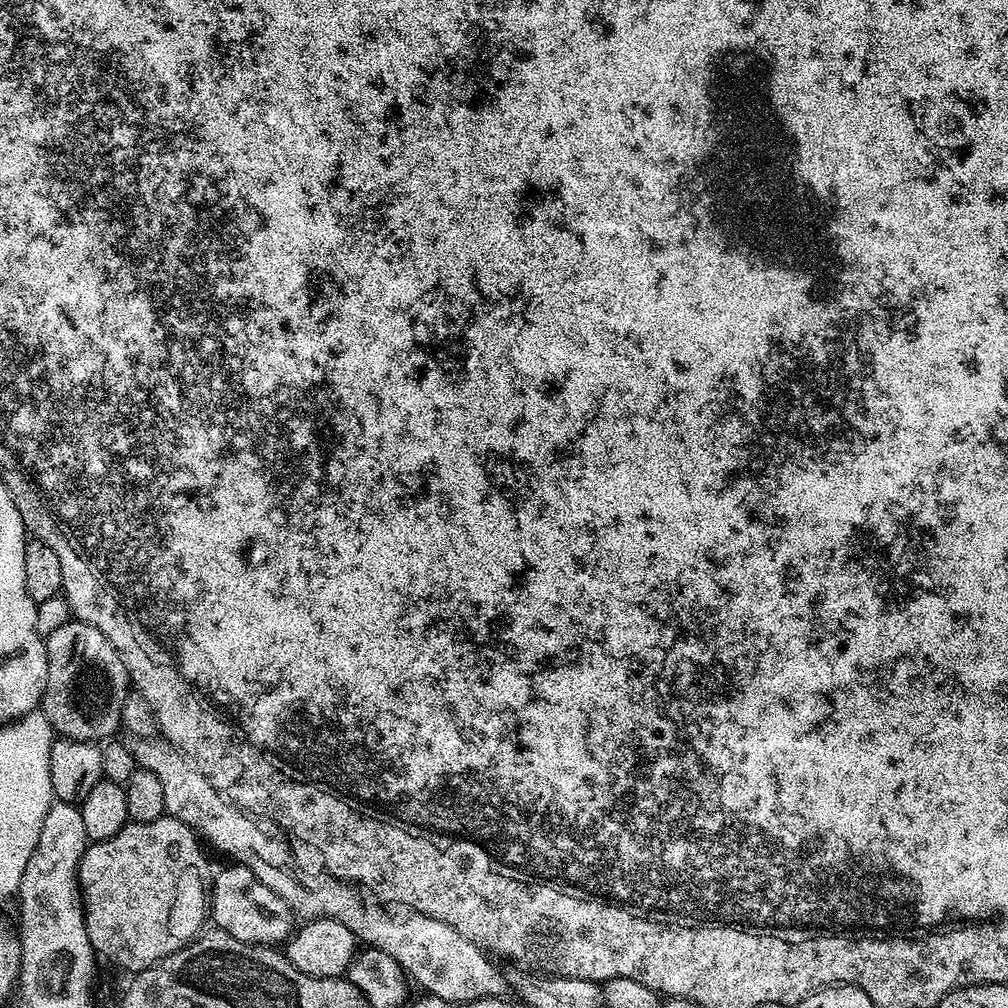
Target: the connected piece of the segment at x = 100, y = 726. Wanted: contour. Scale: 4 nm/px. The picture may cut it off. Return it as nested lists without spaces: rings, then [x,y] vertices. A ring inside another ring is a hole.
[[[71,619],[66,622],[66,626],[61,626],[59,630],[54,630],[54,634],[46,637],[48,646],[48,669],[46,670],[46,690],[42,701],[42,711],[46,714],[46,718],[50,722],[53,733],[57,737],[65,740],[87,740],[89,742],[104,742],[109,738],[117,735],[116,731],[121,731],[122,721],[124,719],[124,703],[130,695],[130,681],[128,679],[128,667],[124,665],[124,659],[118,654],[118,650],[114,650],[114,646],[106,638],[106,634],[102,634],[102,630],[98,630],[94,626],[84,624],[78,619]]]

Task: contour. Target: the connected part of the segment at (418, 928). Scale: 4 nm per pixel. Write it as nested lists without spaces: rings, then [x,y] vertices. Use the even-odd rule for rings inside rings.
[[[159,735],[138,736],[127,741],[128,749],[139,767],[150,770],[150,774],[156,775],[158,783],[162,786],[162,798],[166,802],[165,813],[182,822],[193,832],[199,834],[205,841],[209,840],[224,856],[233,856],[231,859],[237,864],[243,864],[249,868],[270,890],[278,895],[294,909],[295,915],[300,918],[319,918],[329,916],[332,920],[342,922],[356,935],[357,941],[373,948],[380,948],[386,954],[390,954],[400,964],[401,969],[413,981],[421,984],[423,991],[429,996],[446,998],[446,1002],[470,1002],[474,998],[486,998],[487,996],[503,996],[506,992],[506,976],[499,972],[490,959],[489,953],[479,948],[470,938],[462,938],[454,926],[446,926],[446,922],[438,922],[438,918],[430,918],[421,912],[409,911],[408,916],[391,916],[379,908],[381,905],[364,904],[365,893],[357,885],[346,881],[337,880],[327,871],[303,872],[296,868],[292,861],[292,852],[288,848],[271,848],[268,845],[268,832],[263,828],[259,819],[253,818],[243,808],[236,807],[226,796],[221,796],[208,779],[198,770],[193,760],[188,759],[179,748],[176,748],[169,740]]]

